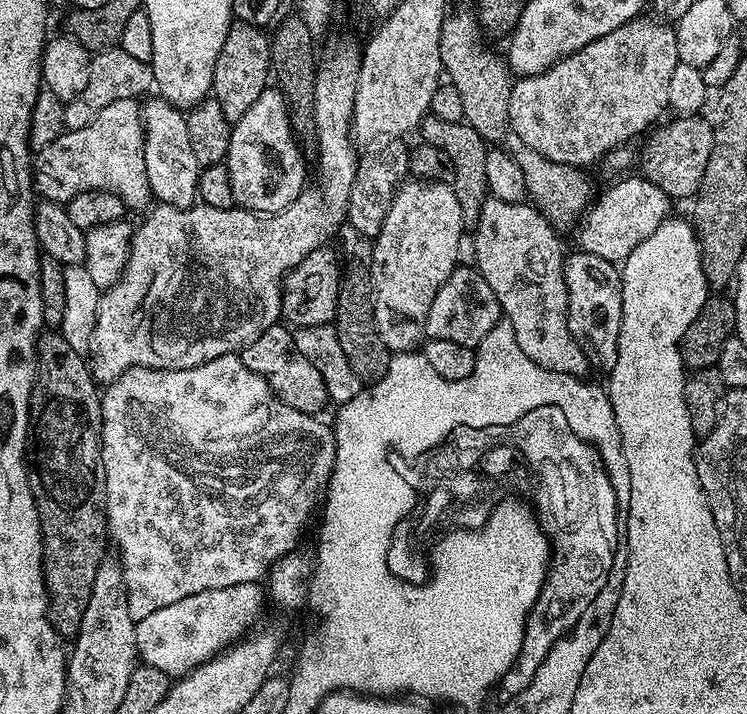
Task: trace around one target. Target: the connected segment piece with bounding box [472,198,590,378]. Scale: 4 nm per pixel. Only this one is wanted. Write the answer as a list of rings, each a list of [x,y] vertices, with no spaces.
[[[489,198],[480,207],[480,214],[474,221],[476,241],[472,248],[476,251],[474,267],[477,272],[490,282],[490,290],[498,298],[503,315],[514,326],[514,338],[518,338],[518,346],[522,346],[522,354],[530,358],[538,366],[546,370],[554,370],[562,374],[571,374],[581,378],[587,377],[590,365],[586,354],[574,342],[568,325],[568,295],[564,281],[565,249],[560,249],[557,229],[544,217],[543,212],[531,203],[515,204]]]

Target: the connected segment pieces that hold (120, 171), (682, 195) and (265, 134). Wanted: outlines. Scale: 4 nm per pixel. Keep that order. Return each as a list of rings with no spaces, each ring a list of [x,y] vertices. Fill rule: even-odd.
[[[139,99],[110,102],[86,126],[66,130],[34,156],[34,188],[45,200],[67,205],[78,194],[106,190],[122,198],[125,209],[147,209],[154,197],[146,176],[144,114]]]
[[[680,114],[672,119],[676,120],[670,121],[669,124],[661,123],[647,137],[649,140],[644,148],[642,175],[669,198],[676,199],[677,196],[678,199],[684,200],[687,196],[688,199],[695,197],[696,191],[700,189],[702,174],[706,174],[706,162],[710,162],[712,125],[700,114]]]
[[[272,86],[265,88],[258,102],[232,124],[226,163],[236,204],[261,214],[281,212],[293,204],[306,187],[304,156],[299,147],[283,92]]]

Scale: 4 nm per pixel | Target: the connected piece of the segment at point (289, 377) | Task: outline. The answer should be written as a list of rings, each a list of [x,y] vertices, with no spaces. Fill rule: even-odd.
[[[277,322],[249,340],[239,353],[239,358],[254,374],[258,374],[270,386],[270,390],[286,406],[294,406],[294,410],[323,413],[324,404],[329,403],[326,382],[318,369],[308,359],[302,358],[292,341],[292,332],[283,323]]]

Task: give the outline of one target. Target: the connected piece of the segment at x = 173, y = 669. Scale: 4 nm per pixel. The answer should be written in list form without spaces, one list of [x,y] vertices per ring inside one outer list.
[[[259,583],[222,586],[218,590],[202,590],[202,594],[190,594],[190,598],[178,598],[178,602],[170,602],[170,606],[162,606],[162,610],[154,610],[154,614],[146,614],[146,618],[136,621],[136,651],[139,659],[162,670],[170,678],[185,676],[211,656],[217,656],[228,645],[241,639],[259,618],[264,600],[266,604],[266,592]]]

